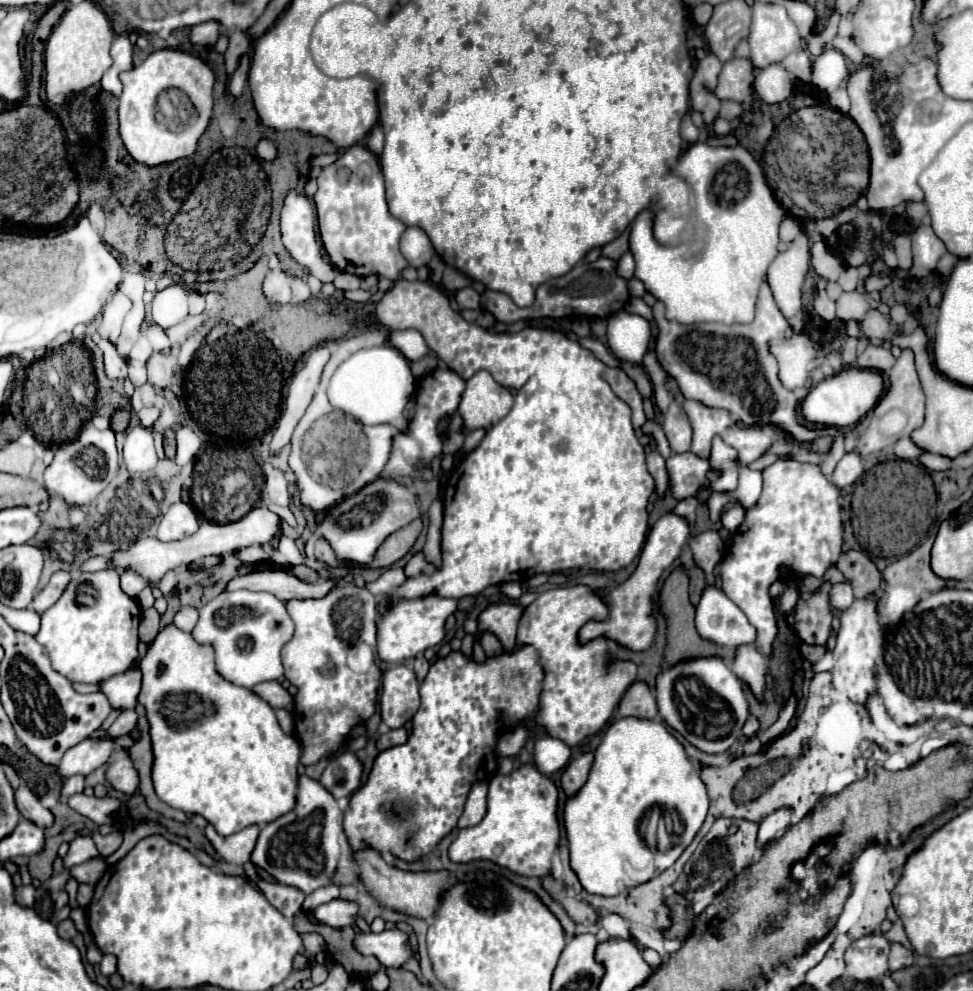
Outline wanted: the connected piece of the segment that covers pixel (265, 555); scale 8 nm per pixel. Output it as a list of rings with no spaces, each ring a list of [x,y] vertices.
[[[252,545],[252,547],[240,549],[240,551],[238,551],[238,559],[244,561],[244,563],[248,563],[248,565],[256,565],[256,563],[274,563],[272,553],[264,551],[262,545]]]

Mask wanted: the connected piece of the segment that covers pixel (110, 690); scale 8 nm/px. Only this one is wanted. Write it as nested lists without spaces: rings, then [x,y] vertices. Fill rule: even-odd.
[[[130,667],[128,671],[98,683],[98,691],[106,695],[112,709],[116,711],[136,709],[140,687],[142,687],[142,671],[138,667]]]

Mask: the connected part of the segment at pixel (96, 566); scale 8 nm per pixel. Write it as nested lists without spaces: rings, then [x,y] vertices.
[[[88,557],[86,561],[82,561],[80,571],[100,571],[100,569],[108,569],[110,563],[106,563],[106,557]]]

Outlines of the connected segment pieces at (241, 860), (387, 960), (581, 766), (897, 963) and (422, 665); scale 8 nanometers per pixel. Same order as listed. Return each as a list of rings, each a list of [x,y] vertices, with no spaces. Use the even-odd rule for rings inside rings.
[[[212,825],[206,827],[206,837],[214,845],[216,853],[222,859],[226,859],[228,863],[236,863],[236,865],[246,865],[250,861],[250,855],[252,855],[252,851],[256,847],[258,833],[260,833],[260,827],[250,825],[250,827],[244,827],[238,833],[222,837],[222,835],[216,833],[216,829]]]
[[[386,929],[382,933],[358,931],[354,947],[362,955],[374,955],[384,967],[400,967],[412,957],[412,945],[408,933],[400,929]]]
[[[584,753],[578,759],[570,761],[568,767],[562,771],[562,787],[568,797],[576,795],[580,787],[586,783],[590,767],[592,767],[592,753]]]
[[[892,943],[890,953],[888,953],[888,967],[890,967],[890,971],[898,971],[898,969],[904,969],[904,967],[910,967],[912,963],[914,963],[912,951],[902,947],[900,943]]]
[[[418,655],[418,659],[414,661],[414,671],[416,671],[416,677],[420,679],[420,683],[428,675],[428,669],[430,669],[430,661],[424,655]]]

